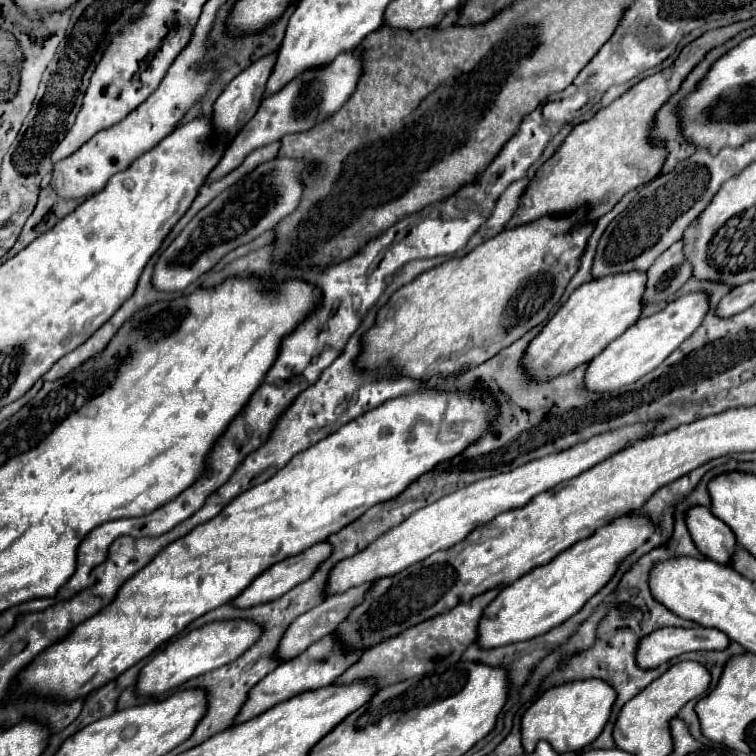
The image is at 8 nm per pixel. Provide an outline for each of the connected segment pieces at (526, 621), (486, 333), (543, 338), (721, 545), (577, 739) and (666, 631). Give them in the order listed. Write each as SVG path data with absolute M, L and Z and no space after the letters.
M622 515L598 529L592 537L570 547L570 551L562 551L562 555L554 557L544 567L536 567L518 581L506 585L498 599L494 599L484 611L482 623L478 625L478 643L486 649L502 647L508 643L534 639L562 625L614 577L618 565L652 533L656 533L656 527L650 519L642 519L642 515Z
M574 211L574 215L540 217L532 223L506 229L496 237L484 241L464 257L454 257L398 289L388 305L378 311L374 327L364 333L364 351L358 363L366 369L380 365L398 365L402 373L414 379L430 379L432 375L450 375L464 367L474 367L494 357L504 347L510 347L516 339L526 335L532 327L544 323L552 307L560 301L568 281L578 271L578 261L586 243L596 227L594 223L582 223L586 211Z
M626 271L626 275L606 275L606 279L592 279L582 287L578 287L526 349L524 363L528 371L538 379L552 379L556 375L562 375L564 371L570 371L582 363L592 361L598 353L606 349L606 345L610 345L616 337L620 337L628 327L632 327L640 319L640 313L644 309L642 303L644 293L646 293L646 271Z
M694 507L688 511L686 523L692 541L706 559L718 565L730 565L736 551L736 537L724 521L714 517L708 507Z
M600 679L574 681L546 691L522 717L522 745L526 753L536 749L538 741L548 741L556 753L582 751L588 747L606 727L612 707L614 707L614 689Z
M664 627L642 639L636 661L640 667L652 669L682 653L724 651L728 645L730 645L730 639L718 629Z

